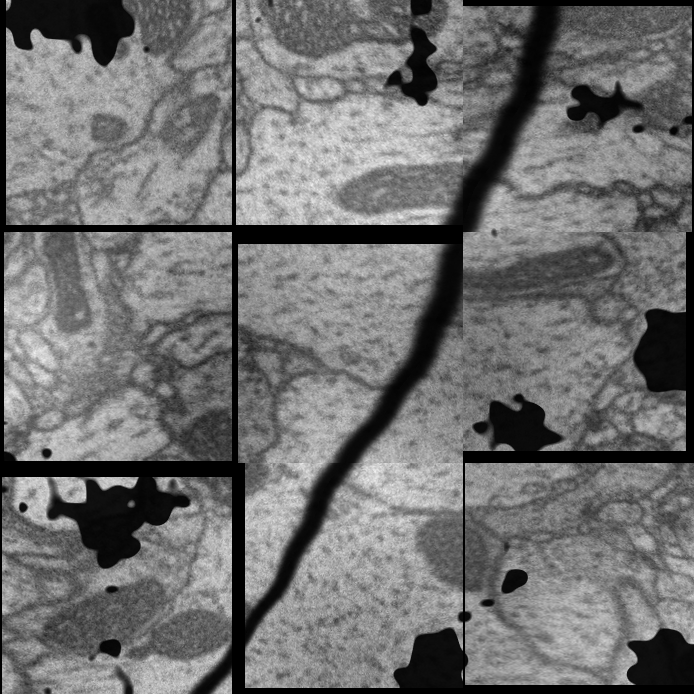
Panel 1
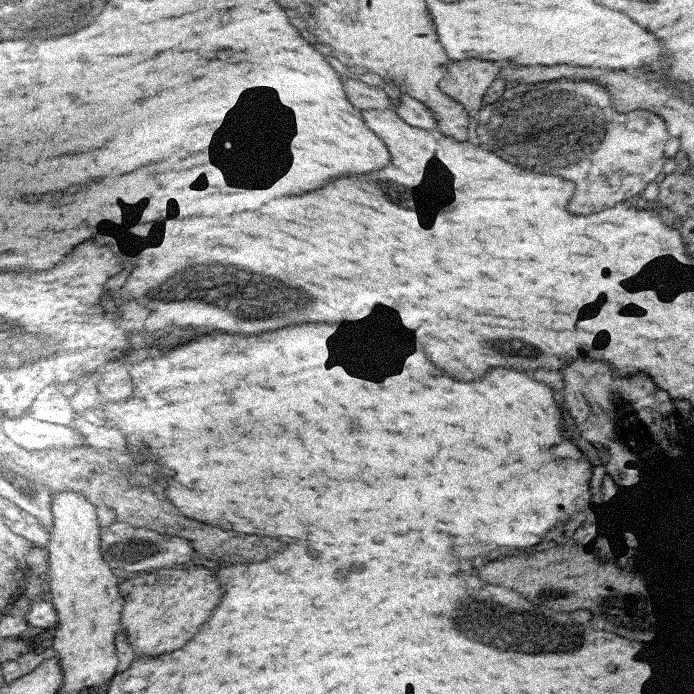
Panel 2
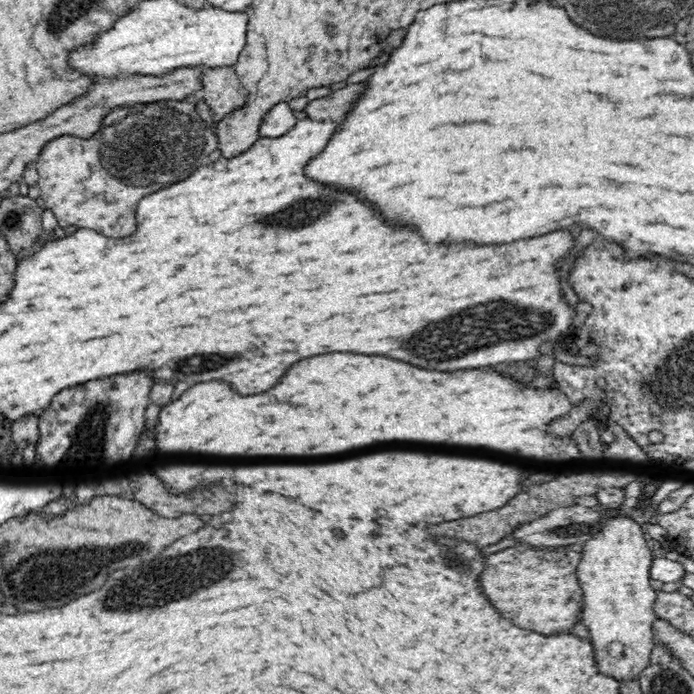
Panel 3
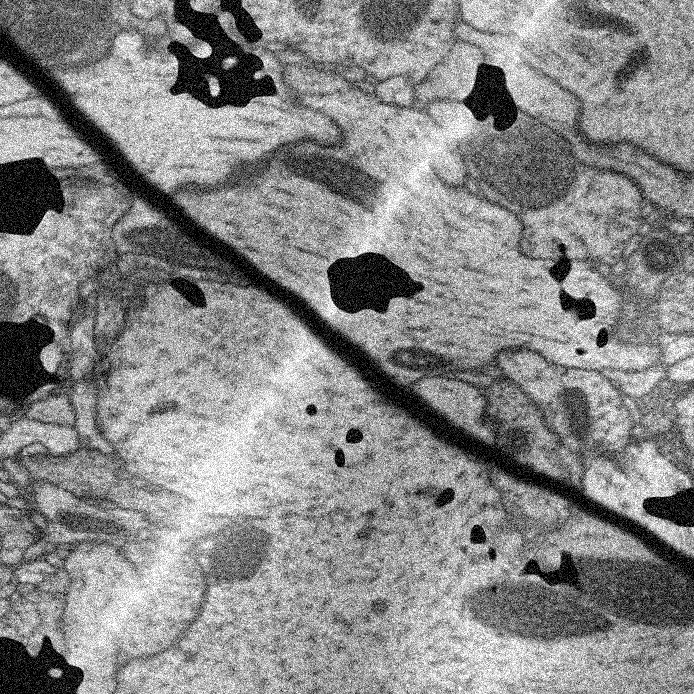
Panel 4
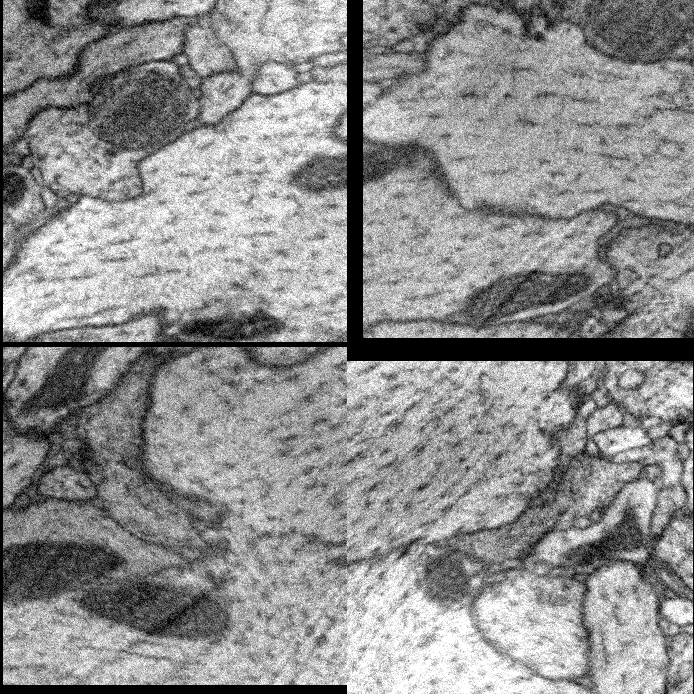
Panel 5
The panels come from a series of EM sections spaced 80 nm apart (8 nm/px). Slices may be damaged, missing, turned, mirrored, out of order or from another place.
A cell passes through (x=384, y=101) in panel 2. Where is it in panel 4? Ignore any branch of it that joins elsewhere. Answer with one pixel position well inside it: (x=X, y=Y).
(x=303, y=80)

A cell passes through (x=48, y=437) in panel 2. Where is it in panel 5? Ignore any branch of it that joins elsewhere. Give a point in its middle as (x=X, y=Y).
(x=612, y=441)

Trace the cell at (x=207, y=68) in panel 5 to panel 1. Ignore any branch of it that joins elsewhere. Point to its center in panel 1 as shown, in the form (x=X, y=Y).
(x=263, y=84)

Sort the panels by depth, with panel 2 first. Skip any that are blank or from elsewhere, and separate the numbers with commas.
2, 3, 5, 4, 1

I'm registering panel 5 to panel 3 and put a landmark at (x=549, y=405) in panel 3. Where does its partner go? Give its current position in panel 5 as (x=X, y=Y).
(x=550, y=371)

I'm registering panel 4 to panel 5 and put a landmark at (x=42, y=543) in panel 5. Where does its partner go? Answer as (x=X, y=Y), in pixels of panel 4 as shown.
(x=635, y=563)

